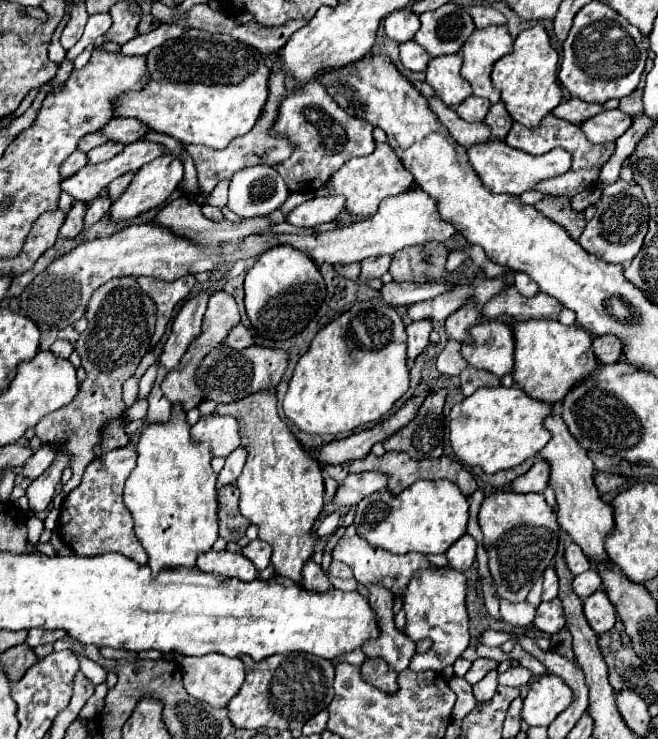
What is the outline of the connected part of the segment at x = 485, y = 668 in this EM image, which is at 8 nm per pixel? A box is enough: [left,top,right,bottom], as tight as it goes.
[465,658,497,684]

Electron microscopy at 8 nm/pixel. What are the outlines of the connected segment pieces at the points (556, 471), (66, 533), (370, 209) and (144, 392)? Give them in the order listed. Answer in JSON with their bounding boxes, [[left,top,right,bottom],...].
[[539,414,613,562],[57,446,147,564],[317,144,415,218],[137,363,158,400]]

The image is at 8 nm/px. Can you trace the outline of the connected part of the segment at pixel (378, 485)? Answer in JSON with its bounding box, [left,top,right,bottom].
[321,472,385,516]

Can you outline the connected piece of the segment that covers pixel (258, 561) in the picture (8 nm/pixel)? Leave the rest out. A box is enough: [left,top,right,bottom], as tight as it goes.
[243,540,271,572]

